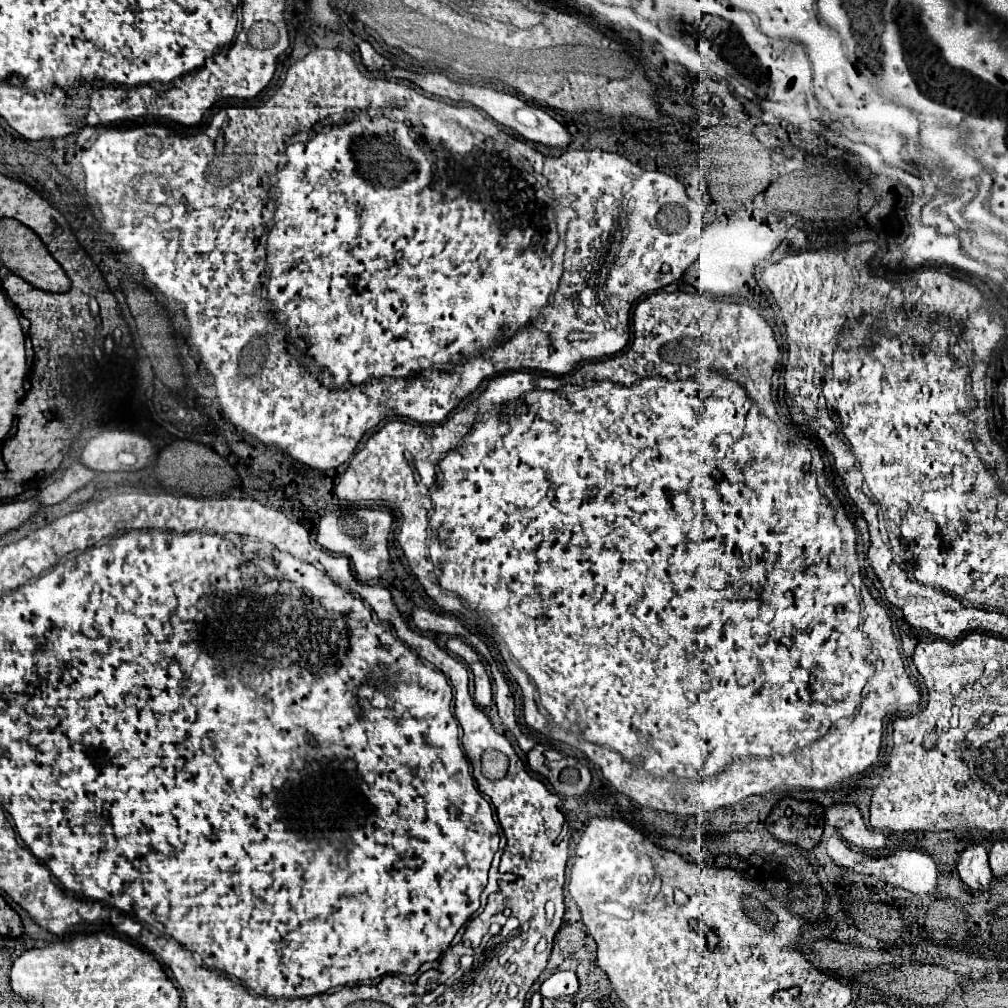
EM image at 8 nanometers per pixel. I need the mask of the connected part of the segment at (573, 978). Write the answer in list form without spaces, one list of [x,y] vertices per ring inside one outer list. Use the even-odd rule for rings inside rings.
[[[555,971],[541,983],[541,995],[549,999],[559,999],[573,995],[579,989],[577,975],[573,971]]]

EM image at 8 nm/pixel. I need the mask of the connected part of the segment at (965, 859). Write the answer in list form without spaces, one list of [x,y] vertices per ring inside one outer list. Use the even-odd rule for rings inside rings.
[[[971,845],[961,853],[957,865],[961,881],[971,891],[991,891],[993,889],[993,873],[989,867],[989,855],[983,845]]]

